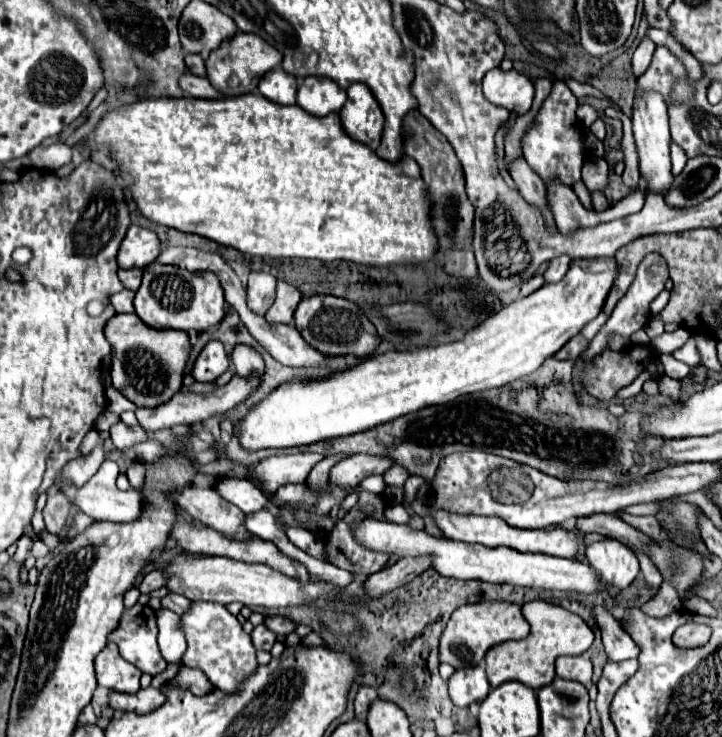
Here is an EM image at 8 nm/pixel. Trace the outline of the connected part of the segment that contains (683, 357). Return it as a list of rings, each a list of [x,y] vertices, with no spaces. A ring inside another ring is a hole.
[[[692,337],[689,338],[688,342],[682,348],[676,350],[672,355],[677,360],[684,362],[690,367],[700,363],[700,355],[696,348],[696,342],[694,342]]]

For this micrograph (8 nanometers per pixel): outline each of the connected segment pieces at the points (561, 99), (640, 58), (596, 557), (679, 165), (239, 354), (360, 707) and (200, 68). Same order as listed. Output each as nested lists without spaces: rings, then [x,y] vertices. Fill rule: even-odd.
[[[556,80],[550,96],[544,100],[536,120],[532,122],[528,136],[524,138],[524,160],[544,182],[556,180],[572,188],[576,182],[582,180],[580,170],[586,158],[586,142],[584,126],[576,116],[576,108],[578,100],[572,94],[572,90],[562,80]]]
[[[644,38],[644,40],[640,42],[640,46],[636,48],[636,52],[634,52],[634,56],[632,56],[632,72],[634,72],[636,78],[640,78],[640,76],[648,70],[650,62],[652,62],[654,48],[656,48],[654,42],[650,42],[648,38]]]
[[[612,538],[590,544],[586,548],[586,560],[594,568],[600,582],[606,584],[606,592],[612,598],[622,594],[640,574],[638,560],[630,548]]]
[[[672,142],[672,172],[678,176],[678,174],[684,170],[684,166],[686,166],[686,156],[684,156],[684,152]]]
[[[236,346],[232,352],[232,364],[234,372],[240,376],[252,376],[252,374],[264,374],[264,360],[260,352],[256,352],[252,346]]]
[[[360,686],[360,690],[356,692],[356,700],[354,700],[354,708],[356,708],[356,718],[364,720],[366,718],[366,710],[370,706],[370,702],[374,702],[378,698],[378,692],[370,686]]]
[[[186,54],[186,68],[196,76],[206,76],[204,60],[200,54]]]

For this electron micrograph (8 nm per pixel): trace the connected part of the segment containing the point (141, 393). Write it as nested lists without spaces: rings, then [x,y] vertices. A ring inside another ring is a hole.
[[[116,314],[106,324],[104,332],[112,346],[112,384],[130,402],[138,408],[154,408],[166,404],[176,392],[180,392],[186,362],[192,350],[186,332],[150,328],[136,314]]]

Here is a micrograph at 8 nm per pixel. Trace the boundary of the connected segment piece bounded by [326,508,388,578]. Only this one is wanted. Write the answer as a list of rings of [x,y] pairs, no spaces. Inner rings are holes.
[[[358,508],[350,510],[348,516],[338,522],[336,530],[328,534],[326,554],[330,564],[350,570],[360,578],[366,578],[376,570],[380,570],[388,562],[388,556],[376,556],[376,552],[368,552],[352,540],[352,534],[348,532],[348,520],[356,520],[356,518],[368,518],[368,516]]]

